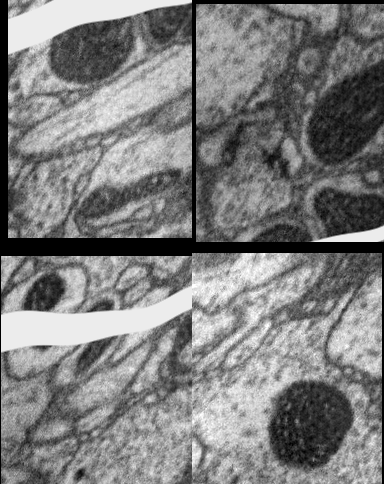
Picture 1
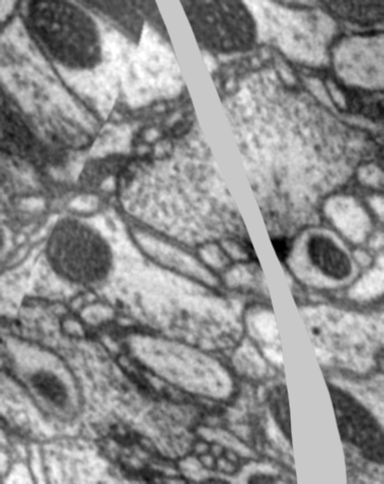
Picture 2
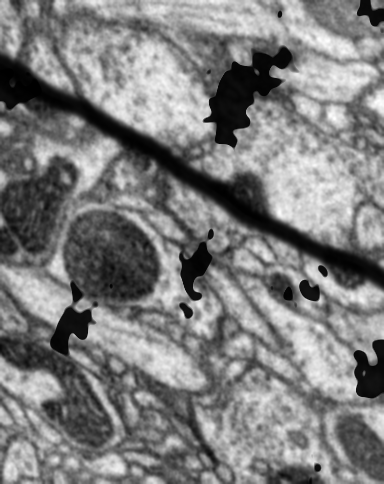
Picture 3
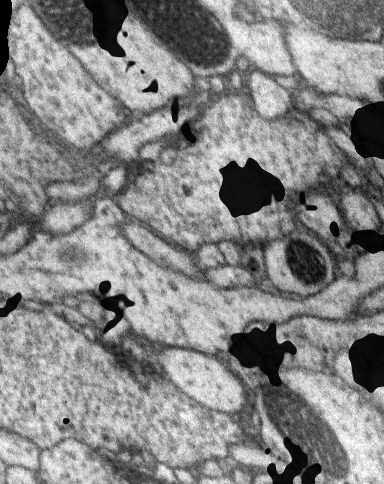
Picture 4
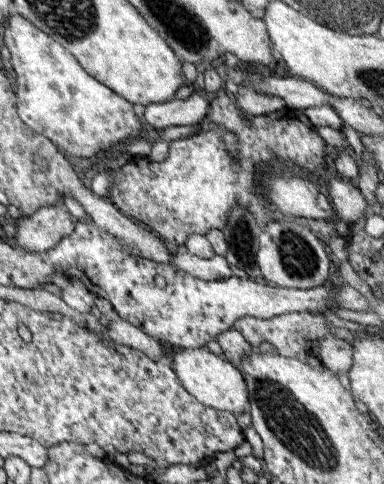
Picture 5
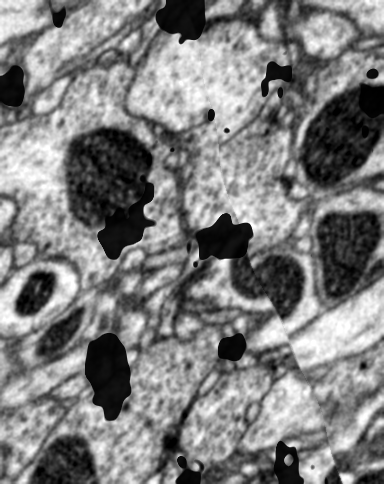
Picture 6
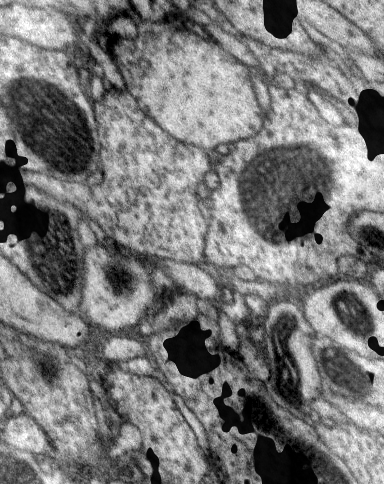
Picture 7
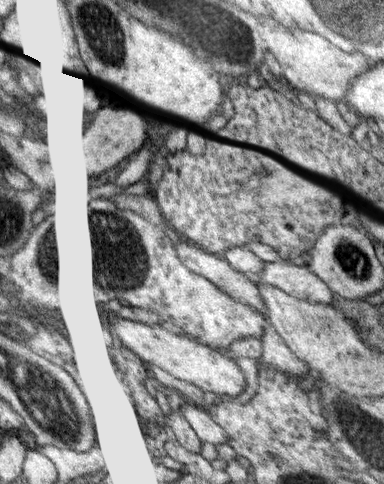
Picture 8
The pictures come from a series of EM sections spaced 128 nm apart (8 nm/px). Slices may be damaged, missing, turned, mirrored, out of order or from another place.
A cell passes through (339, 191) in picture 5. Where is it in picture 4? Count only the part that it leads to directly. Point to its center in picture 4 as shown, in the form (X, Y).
(359, 215)

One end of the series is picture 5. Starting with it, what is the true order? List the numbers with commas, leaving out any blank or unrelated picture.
5, 4, 2, 8, 3, 1, 6, 7

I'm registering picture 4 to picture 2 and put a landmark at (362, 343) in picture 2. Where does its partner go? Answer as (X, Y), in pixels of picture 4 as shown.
(339, 360)

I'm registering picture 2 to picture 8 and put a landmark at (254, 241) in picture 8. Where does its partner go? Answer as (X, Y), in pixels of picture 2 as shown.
(231, 245)

